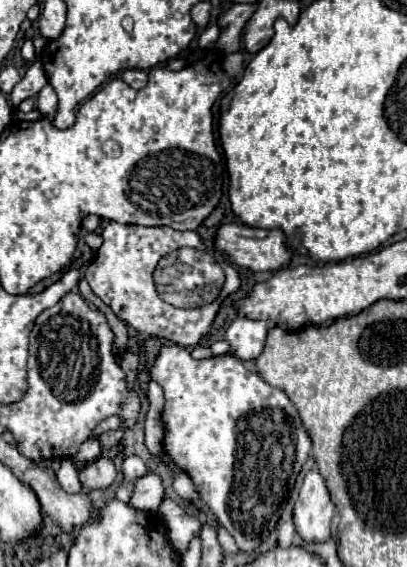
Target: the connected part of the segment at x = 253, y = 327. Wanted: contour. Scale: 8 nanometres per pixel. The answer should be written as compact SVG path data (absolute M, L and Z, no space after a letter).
M238 315L226 331L226 341L232 347L232 353L242 359L256 359L266 343L268 325L266 321L254 321L246 315Z

